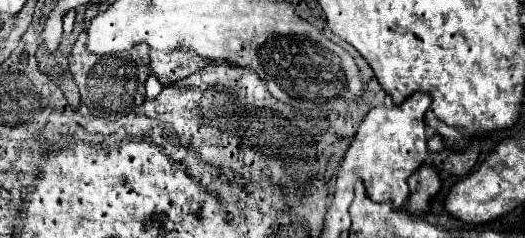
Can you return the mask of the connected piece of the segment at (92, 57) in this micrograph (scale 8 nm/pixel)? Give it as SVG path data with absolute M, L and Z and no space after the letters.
M81 33L75 47L71 49L69 69L73 73L75 83L79 85L81 99L87 103L91 113L97 117L121 117L121 115L135 111L135 107L139 107L145 99L145 79L151 71L149 69L149 45L139 43L137 47L121 55L103 59L103 55L89 53L85 43L87 43L87 33Z

